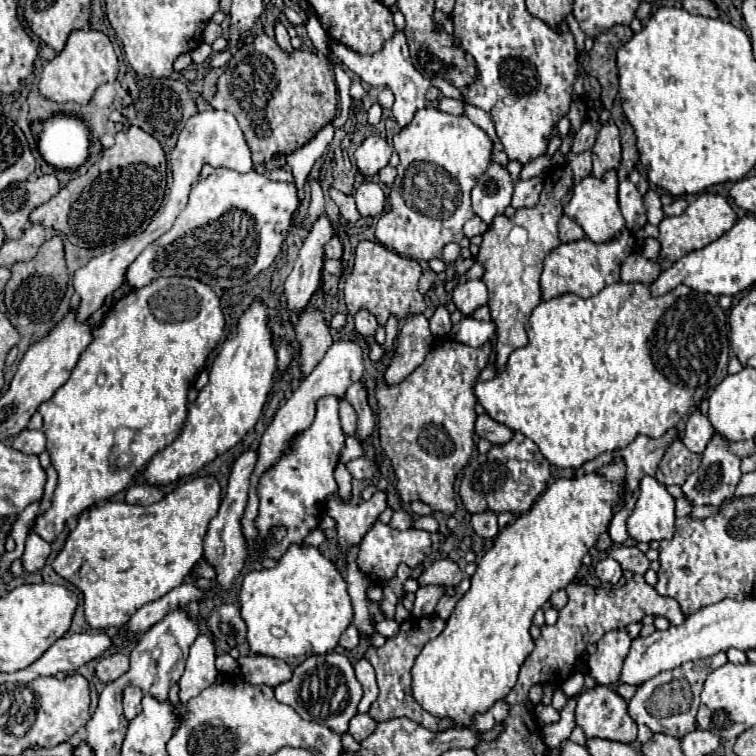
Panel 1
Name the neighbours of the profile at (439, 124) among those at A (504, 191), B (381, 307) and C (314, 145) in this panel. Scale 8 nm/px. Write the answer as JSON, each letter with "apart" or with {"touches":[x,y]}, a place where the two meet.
{"A":{"touches":[473,186]},"B":{"touches":[398,253]},"C":"apart"}

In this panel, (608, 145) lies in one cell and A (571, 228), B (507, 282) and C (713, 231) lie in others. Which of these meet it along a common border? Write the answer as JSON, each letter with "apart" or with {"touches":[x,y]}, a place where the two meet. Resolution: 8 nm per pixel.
{"A":"apart","B":{"touches":[591,161]},"C":"apart"}

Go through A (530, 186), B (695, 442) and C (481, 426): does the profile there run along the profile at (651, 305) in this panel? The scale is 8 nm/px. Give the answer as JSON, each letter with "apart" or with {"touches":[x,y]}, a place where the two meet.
{"A":"apart","B":{"touches":[689,413]},"C":{"touches":[499,422]}}

